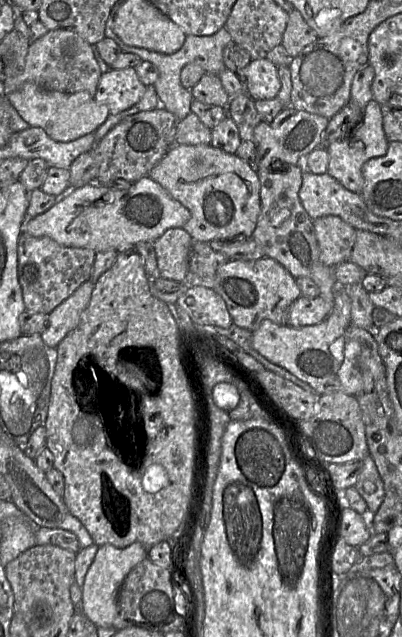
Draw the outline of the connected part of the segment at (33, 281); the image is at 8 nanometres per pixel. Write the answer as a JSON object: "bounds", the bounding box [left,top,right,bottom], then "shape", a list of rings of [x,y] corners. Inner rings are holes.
{"bounds":[18,232,96,314],"shape":[[[22,232],[18,239],[18,277],[26,310],[50,314],[70,297],[81,284],[89,280],[95,255],[96,252],[89,248],[66,247],[49,237],[34,237]]]}

